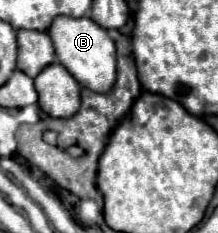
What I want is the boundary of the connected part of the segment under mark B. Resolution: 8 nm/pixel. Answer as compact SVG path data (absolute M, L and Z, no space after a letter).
M57 16L47 30L47 34L53 40L55 54L67 70L71 70L71 76L85 88L93 92L107 92L115 84L117 63L116 46L107 34L105 28L95 24L91 18L71 18L71 16Z

